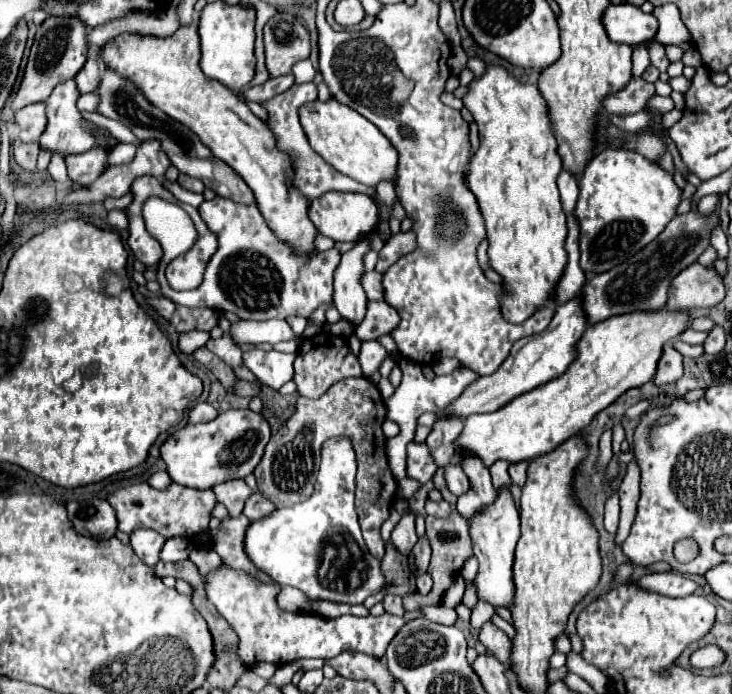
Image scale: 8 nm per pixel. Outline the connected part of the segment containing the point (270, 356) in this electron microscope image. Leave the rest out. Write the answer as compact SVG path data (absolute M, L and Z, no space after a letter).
M247 350L243 352L243 364L255 374L259 384L265 384L273 390L279 390L285 382L291 380L295 354L283 354L277 350Z

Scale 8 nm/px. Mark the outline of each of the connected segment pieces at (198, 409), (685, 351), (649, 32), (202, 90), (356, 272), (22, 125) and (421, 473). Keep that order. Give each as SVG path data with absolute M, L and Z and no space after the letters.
M199 402L191 414L189 414L189 422L191 424L199 424L199 422L211 422L219 412L209 404L209 402Z
M675 339L672 342L673 347L679 351L683 356L697 358L704 353L702 344L690 345Z
M609 4L601 22L613 42L623 42L629 46L643 44L657 34L657 18L653 14L643 14L637 6L631 4Z
M197 20L191 26L179 28L171 38L155 38L155 36L141 36L141 34L123 34L119 38L115 38L115 42L109 42L103 48L103 62L107 68L123 74L125 78L131 78L141 90L143 94L165 114L169 114L171 118L179 120L183 126L191 128L201 142L211 148L211 152L215 156L219 156L223 162L227 162L243 180L245 184L251 188L257 208L263 214L267 226L273 230L273 234L277 234L279 240L287 242L287 246L295 252L295 254L313 254L315 248L315 236L317 236L317 228L315 224L309 220L309 198L303 196L295 186L293 186L293 176L295 176L295 164L293 158L287 152L281 152L277 146L277 140L271 132L271 128L267 126L267 122L263 122L261 118L257 118L249 106L239 100L235 96L235 92L227 90L225 86L221 86L219 82L211 82L201 70L199 70L199 36L195 34L195 26Z
M367 238L357 242L357 246L353 246L349 252L341 256L341 262L333 278L333 306L347 322L351 322L353 330L361 324L367 308L367 296L359 284L359 278L365 272L363 270L365 252L369 252Z
M31 104L25 106L23 110L15 112L13 122L19 126L19 140L21 142L37 142L39 134L43 134L43 126L47 124L45 118L45 104Z
M411 442L407 446L407 474L421 484L427 484L437 472L437 464L431 458L431 450L425 442Z

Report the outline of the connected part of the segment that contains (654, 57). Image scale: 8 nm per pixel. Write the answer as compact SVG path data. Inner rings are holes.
M653 40L653 42L647 46L647 50L649 50L649 60L651 60L651 64L653 64L659 72L665 72L667 66L669 66L669 60L667 60L667 56L665 56L663 46Z

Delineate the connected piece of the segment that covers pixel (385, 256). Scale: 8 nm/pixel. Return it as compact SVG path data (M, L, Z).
M409 230L409 232L399 232L399 234L393 234L385 246L379 250L379 260L377 260L377 266L379 266L379 274L383 274L389 266L393 266L403 254L409 254L411 250L415 250L415 234Z

